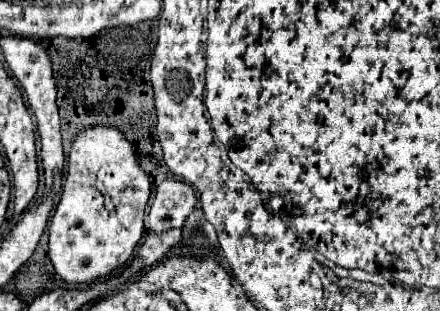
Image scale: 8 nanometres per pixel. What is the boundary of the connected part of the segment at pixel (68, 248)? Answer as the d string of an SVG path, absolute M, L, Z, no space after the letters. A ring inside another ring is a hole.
M88 126L72 142L68 156L68 174L64 180L60 202L50 220L48 236L48 256L56 268L56 274L68 284L90 284L102 276L108 276L112 270L124 266L138 240L142 238L144 216L148 198L150 198L150 180L142 172L132 144L126 136L112 126Z

